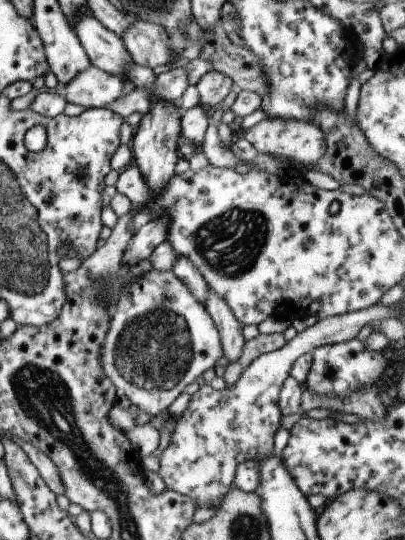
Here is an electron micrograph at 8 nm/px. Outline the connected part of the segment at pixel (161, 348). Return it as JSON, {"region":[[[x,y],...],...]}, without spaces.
{"region":[[[152,269],[133,280],[114,305],[113,317],[102,349],[104,374],[113,382],[117,398],[126,396],[140,412],[158,416],[183,393],[188,384],[201,382],[201,376],[224,354],[220,333],[205,306],[171,270]]]}

